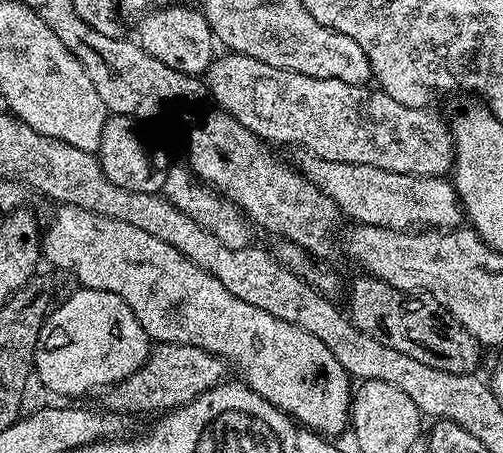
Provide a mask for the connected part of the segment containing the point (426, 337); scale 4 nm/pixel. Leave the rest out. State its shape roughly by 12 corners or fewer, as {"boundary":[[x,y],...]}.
{"boundary":[[359,276],[347,306],[361,332],[454,374],[481,343],[426,294]]}

